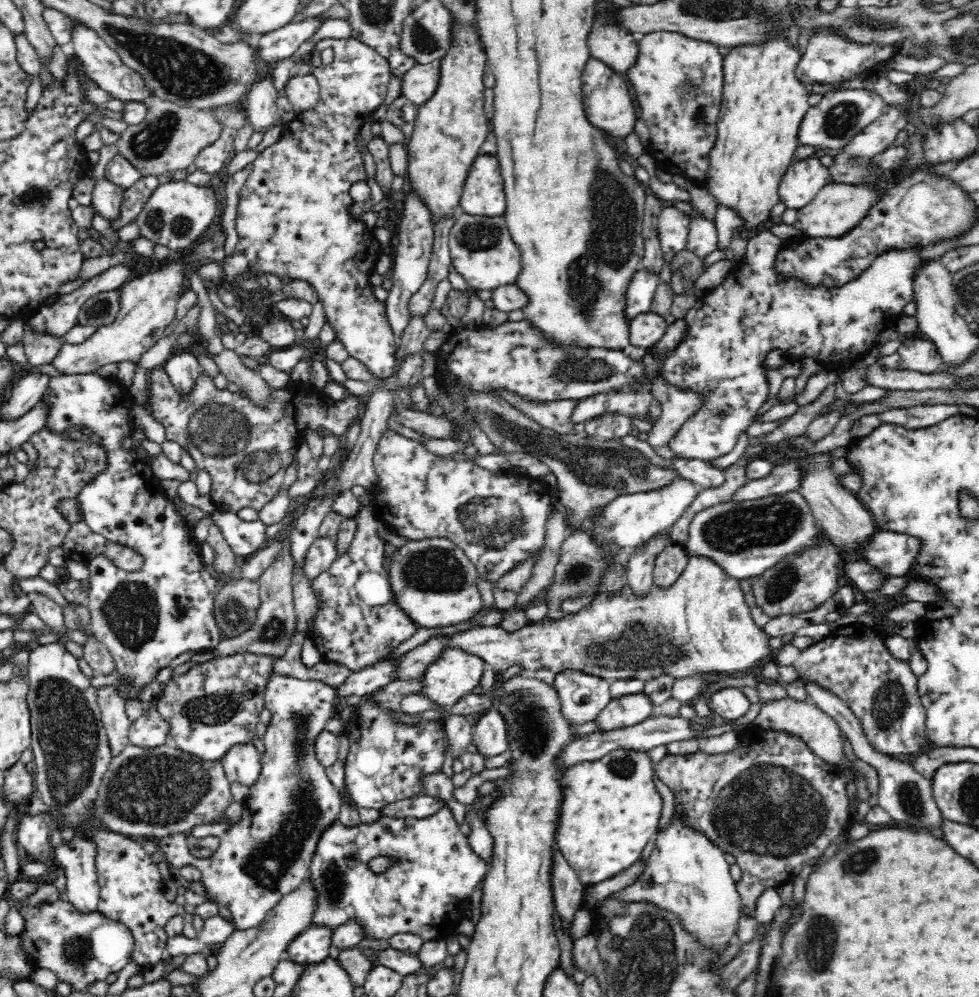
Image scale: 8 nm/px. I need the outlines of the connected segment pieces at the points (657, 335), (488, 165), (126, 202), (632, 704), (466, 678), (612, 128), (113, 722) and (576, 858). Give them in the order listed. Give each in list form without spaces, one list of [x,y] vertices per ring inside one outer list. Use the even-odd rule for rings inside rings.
[[[652,309],[638,312],[634,318],[630,319],[631,344],[641,346],[646,350],[652,344],[657,344],[668,326],[664,317],[665,315],[658,314]]]
[[[483,155],[474,160],[464,180],[458,209],[473,216],[503,217],[507,202],[503,178],[495,155]]]
[[[154,175],[142,176],[140,180],[137,180],[124,189],[122,194],[121,206],[119,207],[119,214],[114,219],[106,219],[109,226],[109,231],[118,232],[131,222],[136,222],[140,212],[146,206],[150,195],[154,192],[154,189],[158,186],[158,179]]]
[[[630,694],[622,698],[612,699],[594,716],[598,733],[623,729],[652,716],[656,708],[652,708],[648,697],[642,694]]]
[[[448,648],[429,666],[425,672],[426,692],[428,698],[437,705],[450,706],[456,704],[479,685],[484,674],[485,660],[466,648]]]
[[[591,57],[587,60],[582,72],[581,90],[583,91],[586,117],[592,125],[612,137],[626,138],[627,135],[631,134],[638,116],[636,116],[636,110],[634,109],[630,86],[618,72],[614,71],[603,60]]]
[[[100,684],[96,688],[96,699],[102,713],[103,725],[107,730],[113,754],[118,754],[129,743],[131,722],[126,715],[127,700],[118,687]]]
[[[615,748],[598,760],[579,762],[557,778],[558,792],[562,793],[562,798],[552,818],[556,830],[554,846],[564,854],[584,888],[626,872],[632,864],[638,862],[640,852],[652,840],[652,834],[656,834],[662,799],[652,782],[653,771],[654,764],[645,752]]]

